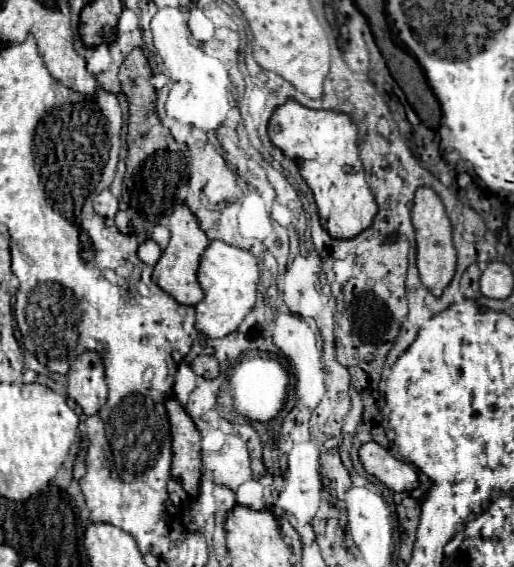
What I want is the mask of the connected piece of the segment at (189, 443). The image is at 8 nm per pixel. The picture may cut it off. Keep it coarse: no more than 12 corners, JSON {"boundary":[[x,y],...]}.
{"boundary":[[167,401],[173,435],[171,475],[191,499],[199,495],[199,431],[175,401]]}

